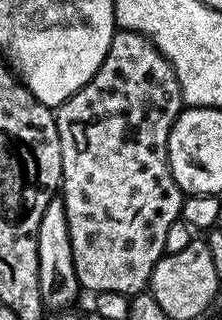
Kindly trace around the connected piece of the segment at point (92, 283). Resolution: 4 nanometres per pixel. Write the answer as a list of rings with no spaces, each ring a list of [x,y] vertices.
[[[118,29],[115,32],[112,43],[108,47],[108,55],[104,55],[104,63],[100,63],[96,75],[92,75],[92,79],[88,79],[88,83],[84,83],[84,87],[80,87],[80,91],[76,91],[76,95],[72,95],[72,99],[57,106],[56,116],[58,134],[60,135],[60,151],[62,152],[60,196],[64,203],[64,211],[68,215],[68,235],[72,239],[72,259],[76,267],[79,286],[83,290],[90,289],[91,294],[120,291],[127,295],[133,295],[143,292],[149,286],[150,276],[154,273],[156,263],[167,252],[166,240],[170,237],[170,228],[173,227],[174,221],[176,225],[182,211],[184,194],[170,170],[168,135],[172,131],[174,120],[183,108],[182,88],[176,79],[176,71],[172,67],[172,63],[168,63],[165,55],[148,38],[127,29]]]

